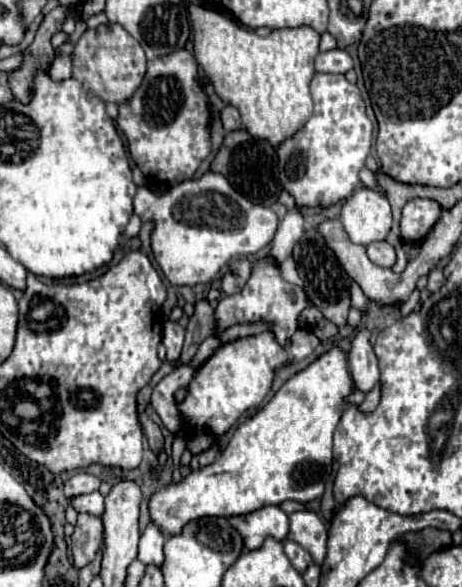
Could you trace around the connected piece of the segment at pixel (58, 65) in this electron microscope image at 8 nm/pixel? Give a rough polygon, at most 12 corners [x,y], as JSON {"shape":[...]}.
{"shape":[[55,55],[49,75],[53,81],[71,77],[71,55]]}

